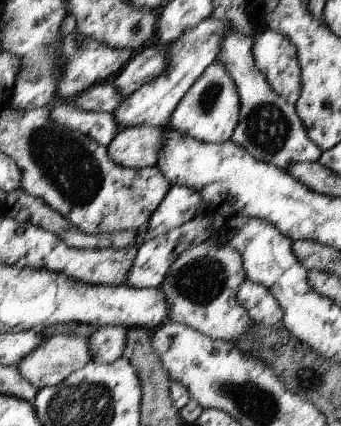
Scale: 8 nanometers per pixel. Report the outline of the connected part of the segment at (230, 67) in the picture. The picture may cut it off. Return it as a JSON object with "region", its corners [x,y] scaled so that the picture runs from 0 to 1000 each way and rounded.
{"region":[[[674,56],[645,106],[642,143],[692,200],[707,249],[701,284],[674,329],[721,350],[742,373],[827,399],[845,399],[877,380],[935,380],[947,357],[903,324],[865,251],[795,209],[751,157],[739,127],[742,92],[742,85],[698,75]]]}

